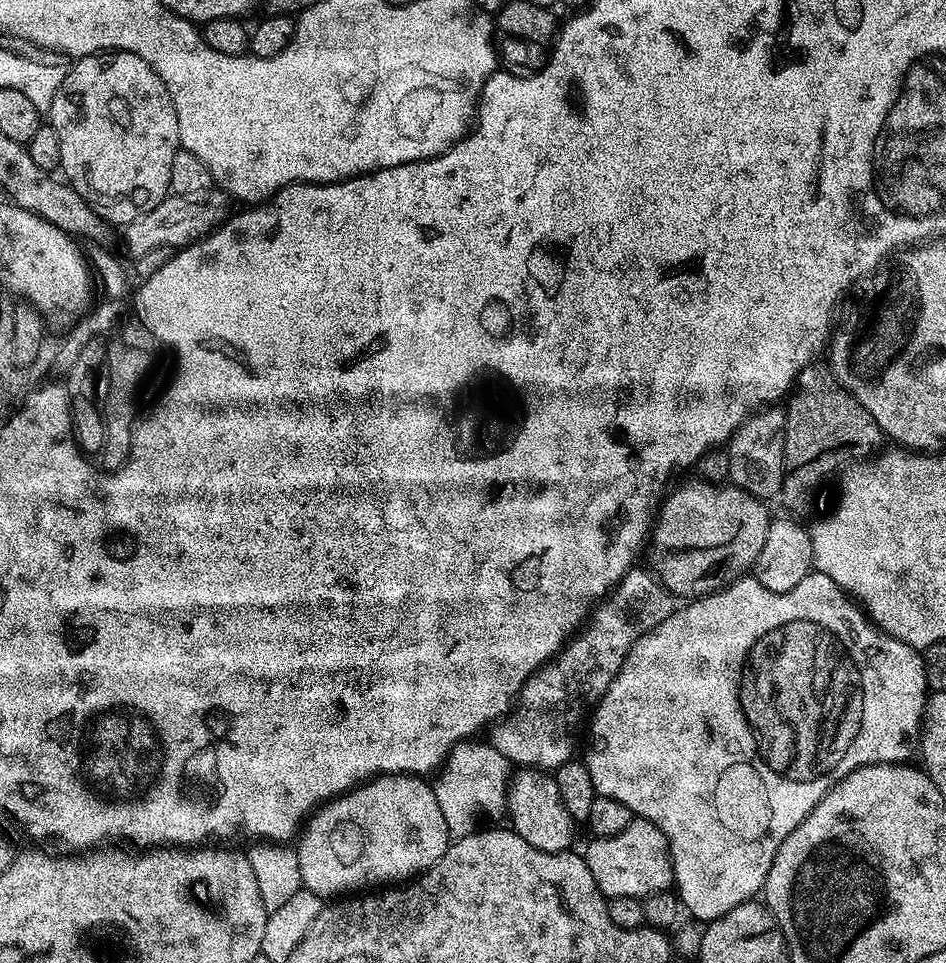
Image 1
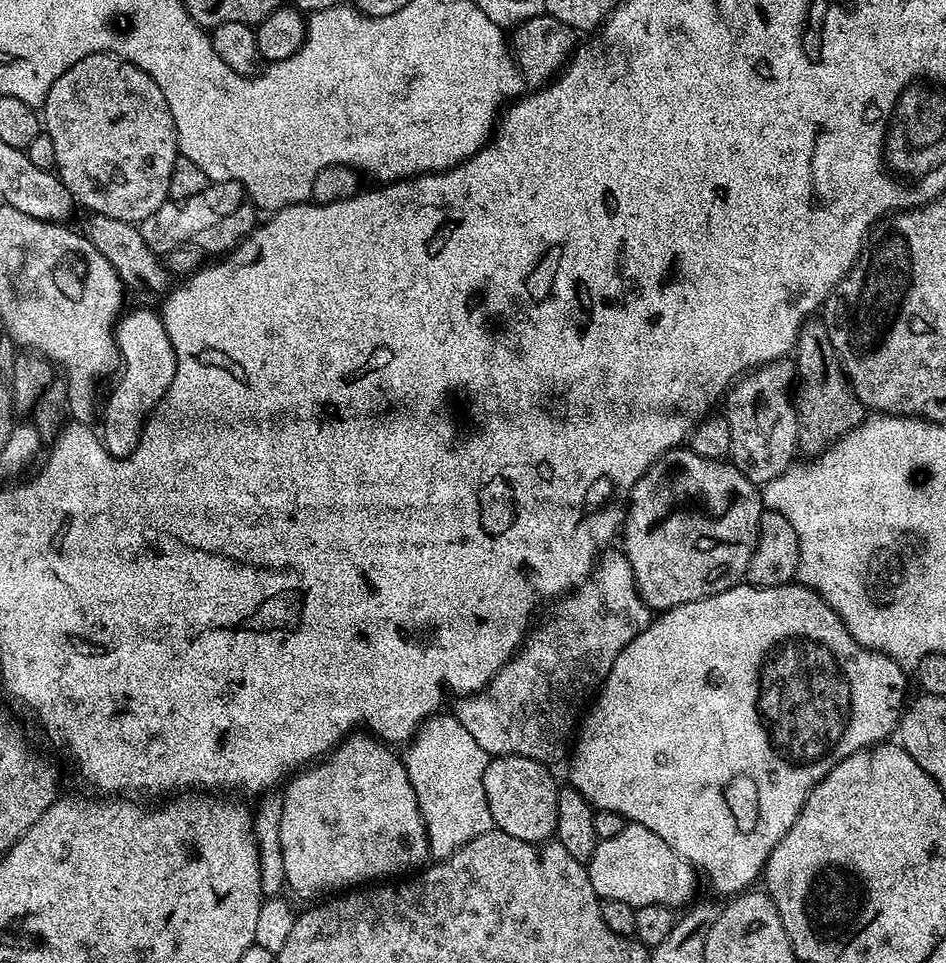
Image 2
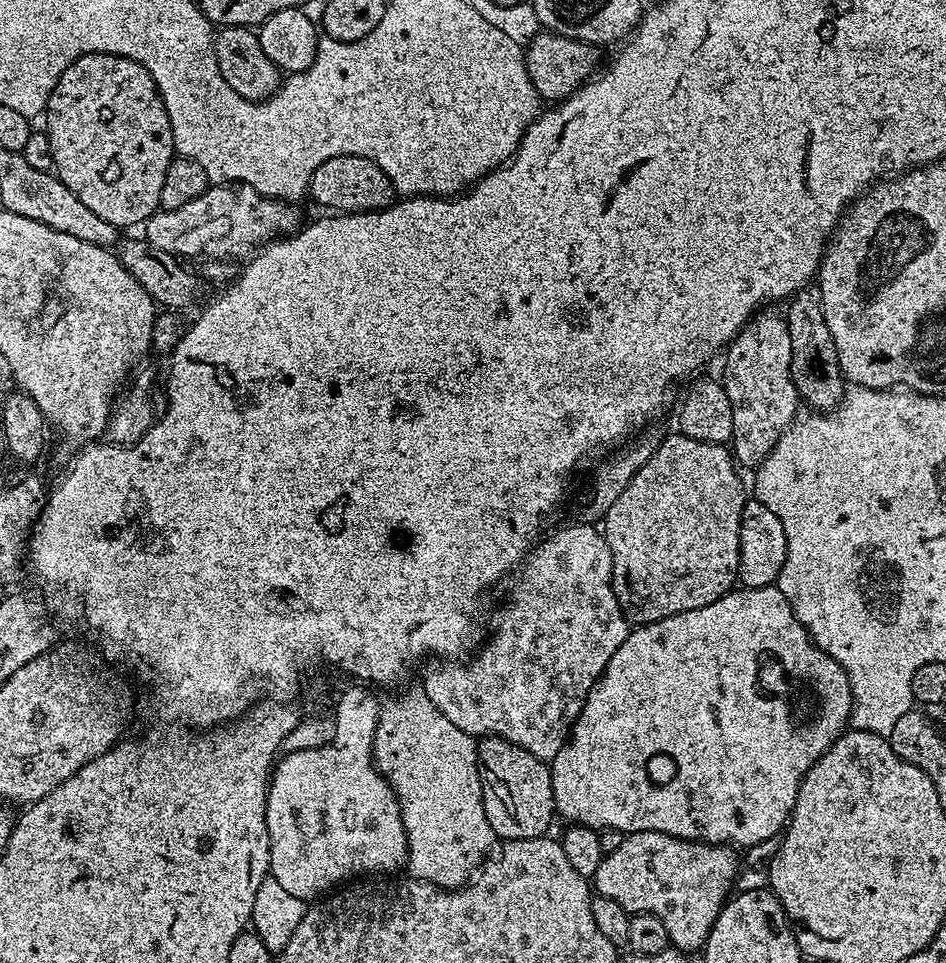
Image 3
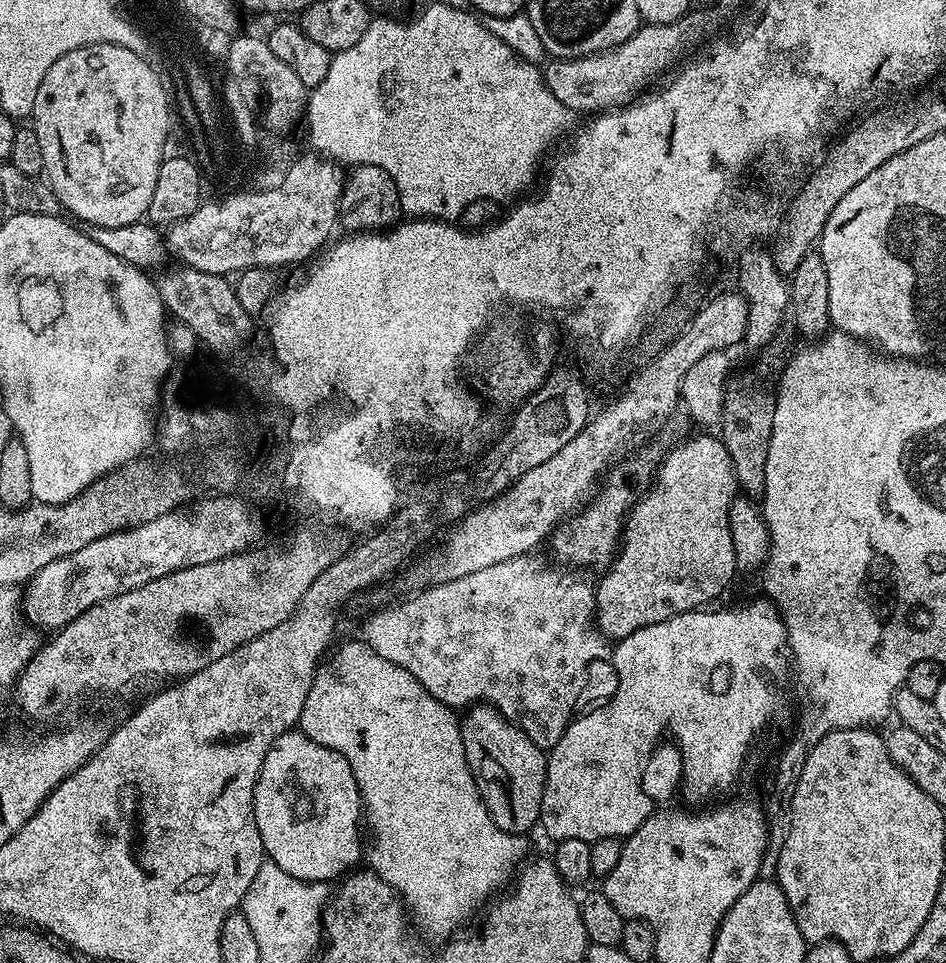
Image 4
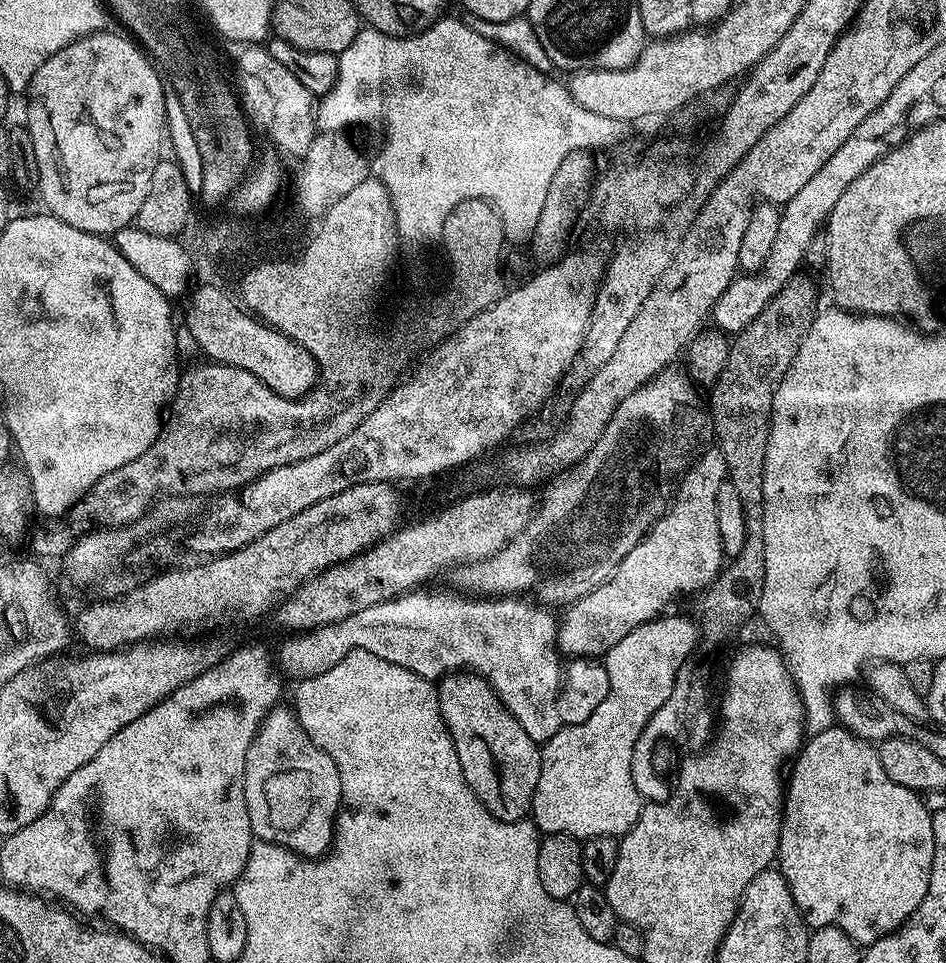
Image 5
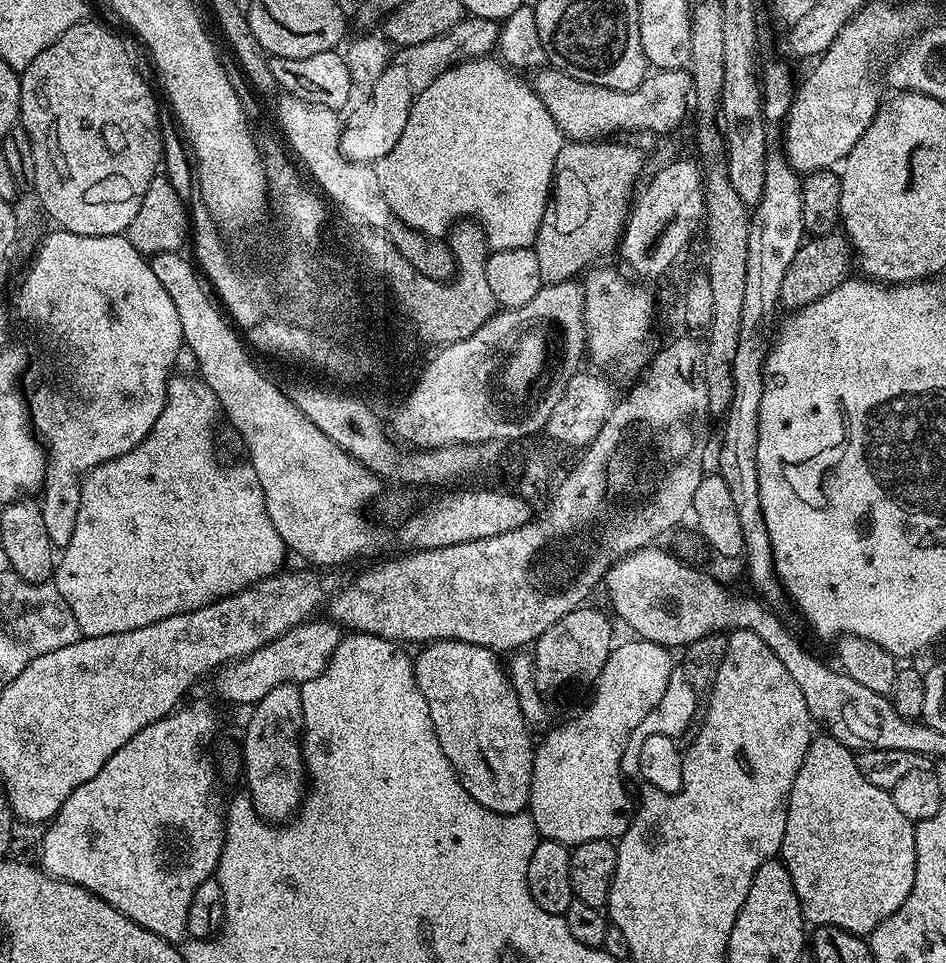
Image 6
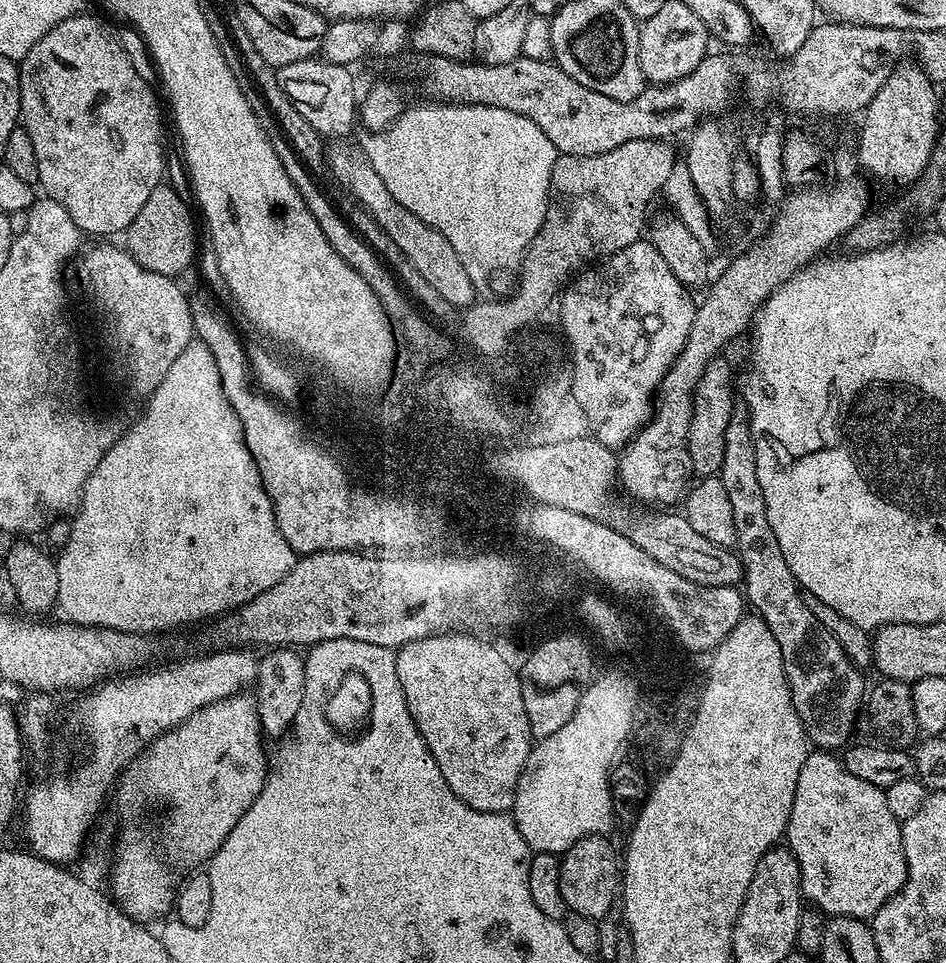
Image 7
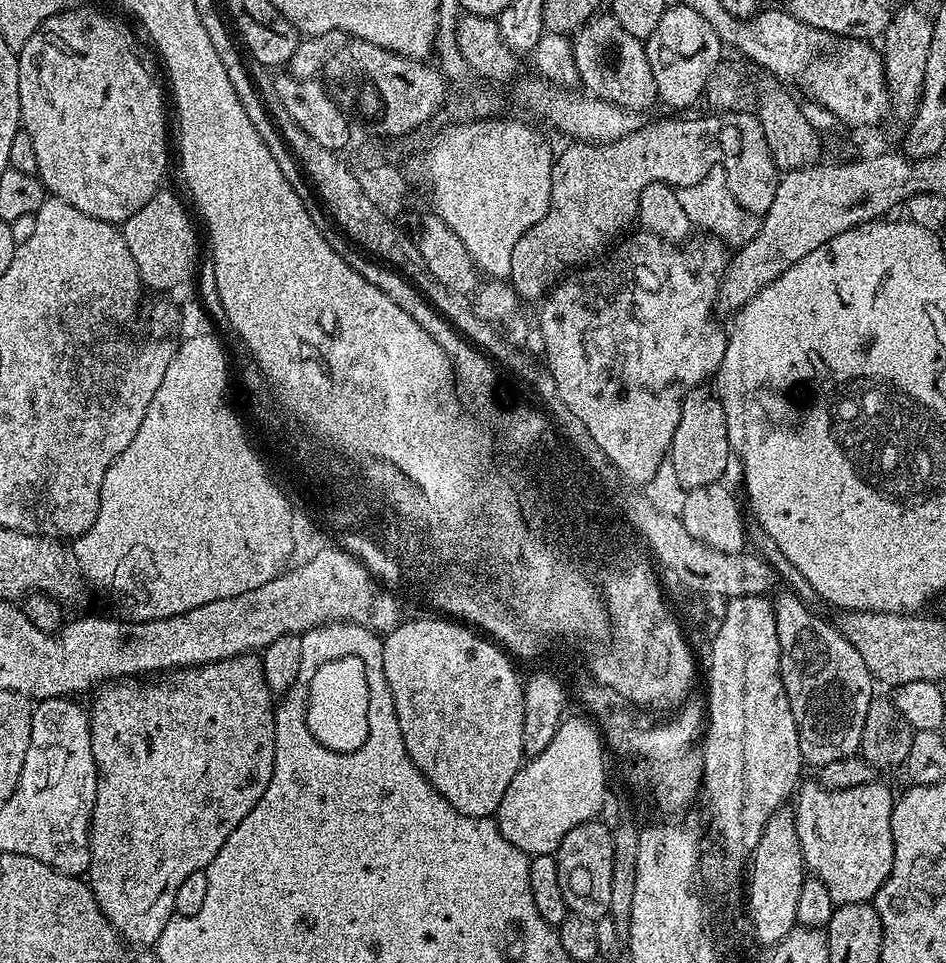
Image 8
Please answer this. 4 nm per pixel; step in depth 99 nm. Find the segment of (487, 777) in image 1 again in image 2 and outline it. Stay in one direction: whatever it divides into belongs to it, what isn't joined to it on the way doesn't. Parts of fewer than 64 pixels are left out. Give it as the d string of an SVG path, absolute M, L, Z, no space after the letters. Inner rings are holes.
M444 715L428 717L407 745L408 753L403 753L402 756L404 769L410 778L410 786L414 786L414 794L418 798L418 806L426 826L428 850L436 860L446 859L457 848L466 846L466 842L478 838L478 834L486 834L494 828L484 789L484 771L490 757L482 750L482 746L478 746L478 742L474 742L474 738L470 738L466 726L458 723L455 715Z

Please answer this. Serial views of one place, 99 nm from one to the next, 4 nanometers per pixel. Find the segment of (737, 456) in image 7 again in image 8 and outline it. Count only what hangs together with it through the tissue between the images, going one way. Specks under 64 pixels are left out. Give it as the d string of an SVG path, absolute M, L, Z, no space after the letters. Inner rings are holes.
M784 590L780 597L772 600L772 610L778 626L778 646L780 647L780 677L798 726L798 746L800 758L805 765L813 764L819 770L826 762L846 758L859 753L862 742L862 726L866 723L866 710L874 699L874 681L866 662L862 662L858 650L846 642L846 638L836 628L835 623L815 616L813 609L804 604L791 590Z

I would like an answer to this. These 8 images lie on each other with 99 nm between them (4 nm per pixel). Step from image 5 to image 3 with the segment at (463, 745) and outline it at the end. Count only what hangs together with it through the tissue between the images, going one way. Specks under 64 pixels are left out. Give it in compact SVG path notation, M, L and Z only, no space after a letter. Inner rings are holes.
M501 736L483 737L476 746L476 759L480 765L480 781L482 782L486 818L496 837L507 842L545 835L549 831L548 827L552 824L552 816L554 820L557 815L551 767L545 761L534 758L534 754L522 750L522 746L514 746Z

